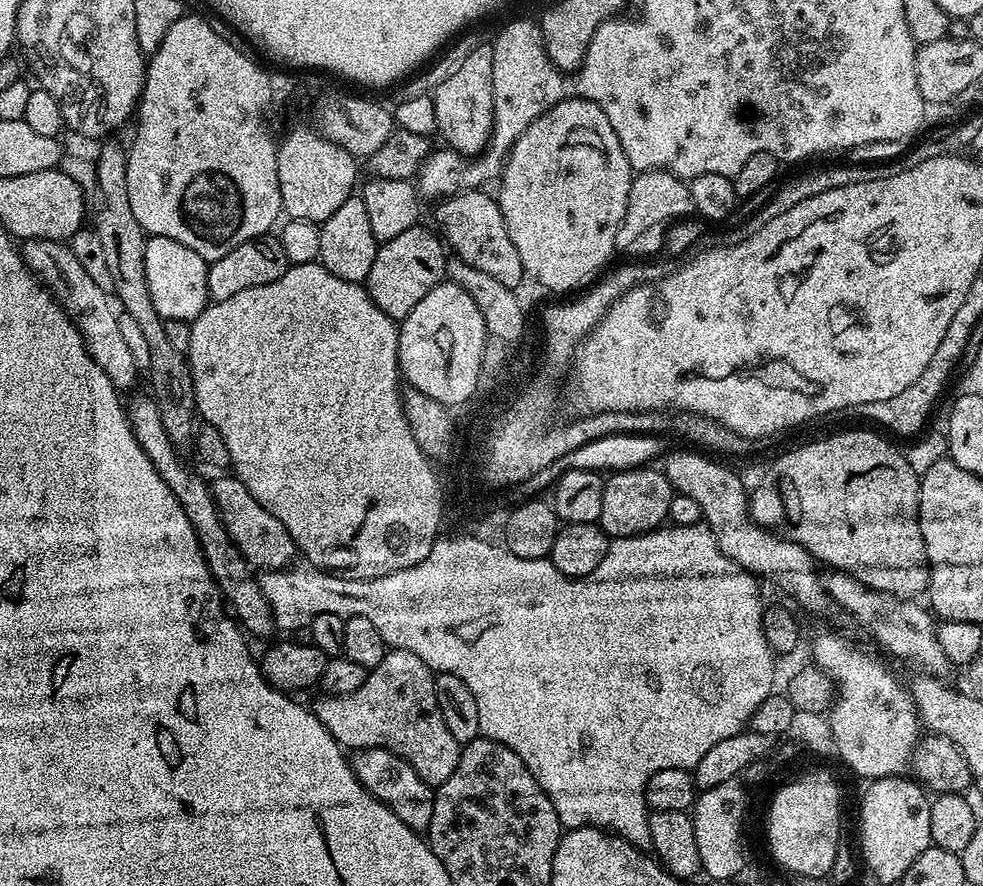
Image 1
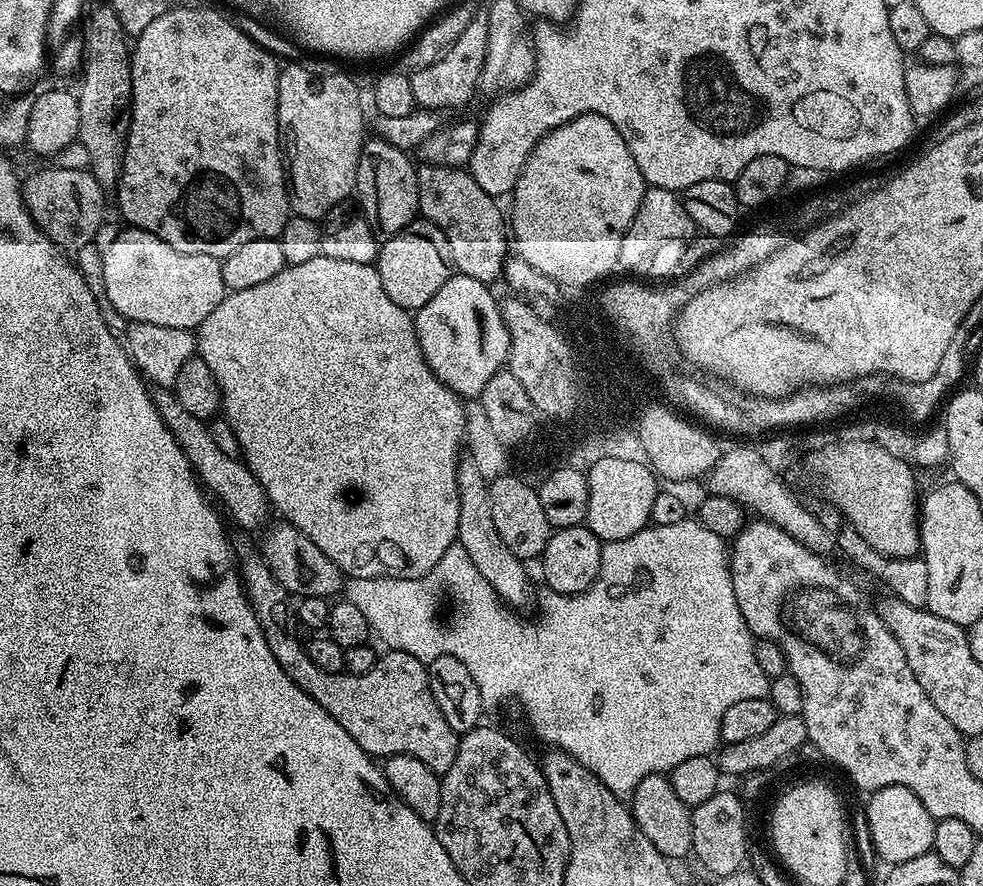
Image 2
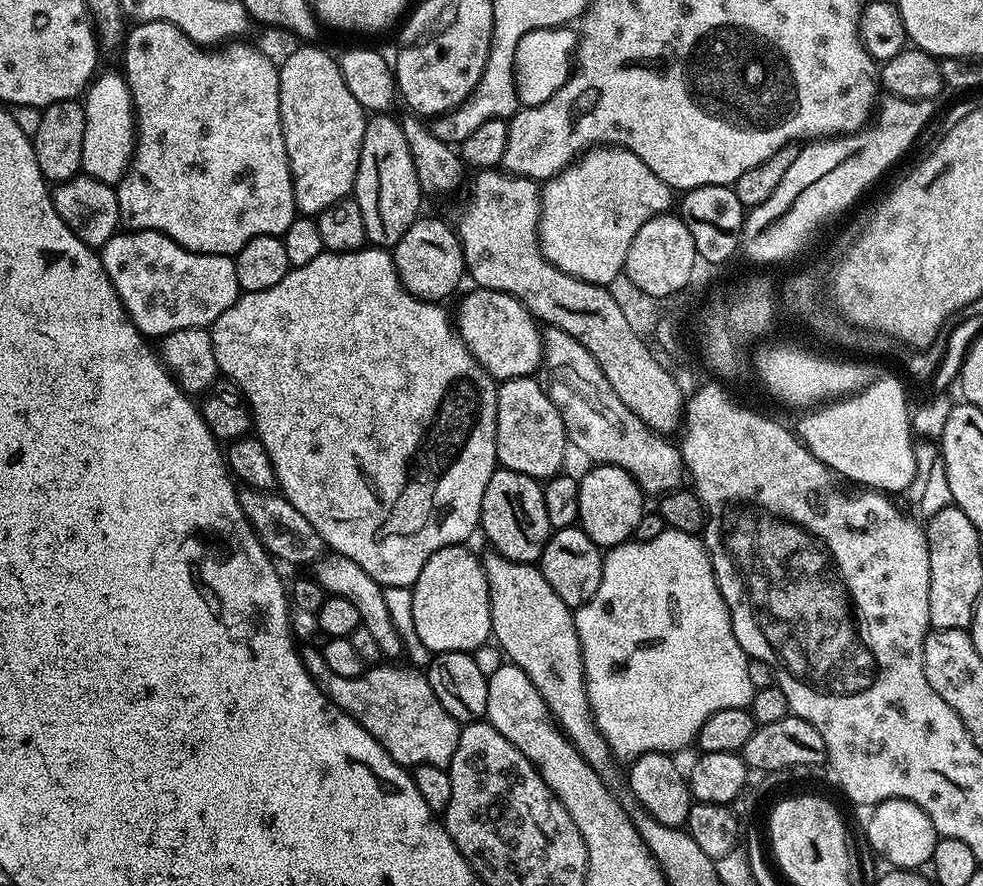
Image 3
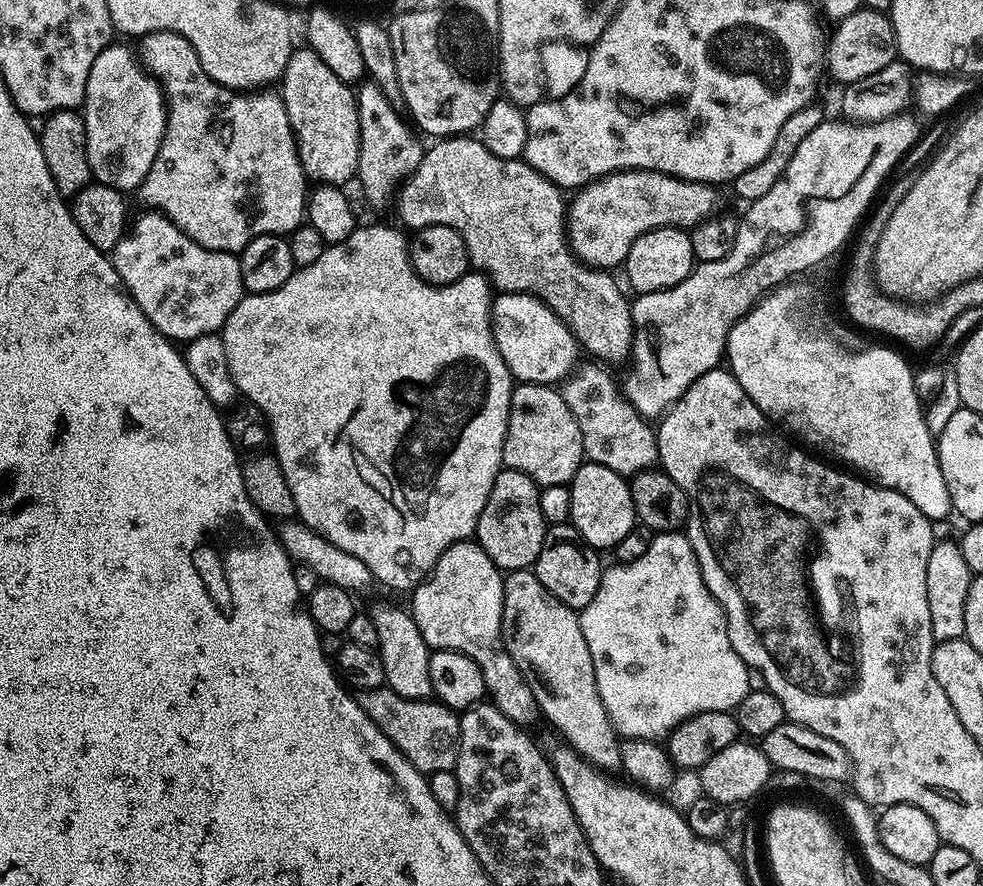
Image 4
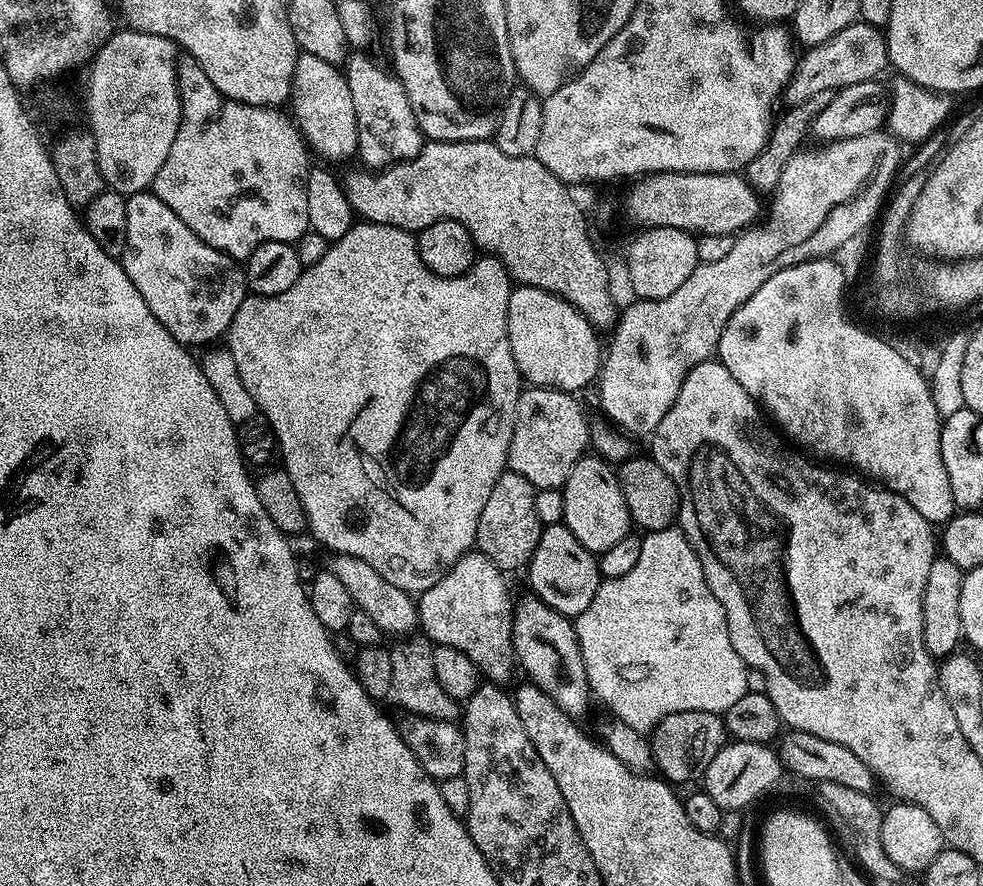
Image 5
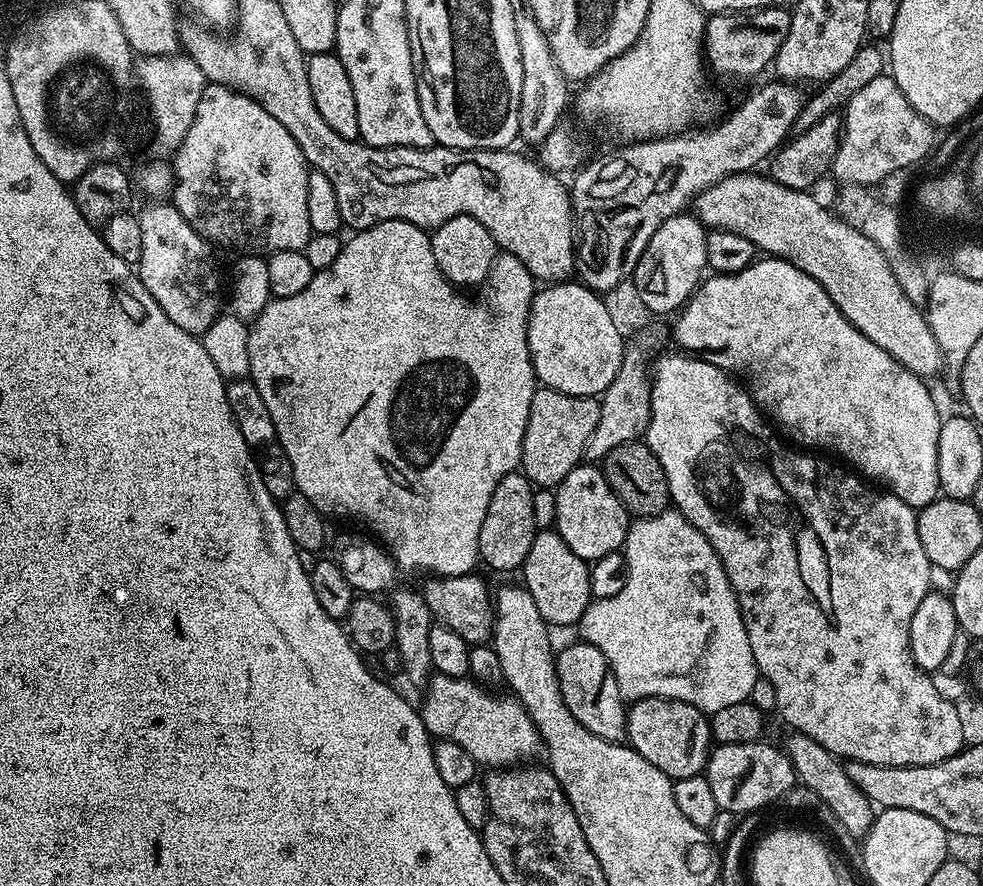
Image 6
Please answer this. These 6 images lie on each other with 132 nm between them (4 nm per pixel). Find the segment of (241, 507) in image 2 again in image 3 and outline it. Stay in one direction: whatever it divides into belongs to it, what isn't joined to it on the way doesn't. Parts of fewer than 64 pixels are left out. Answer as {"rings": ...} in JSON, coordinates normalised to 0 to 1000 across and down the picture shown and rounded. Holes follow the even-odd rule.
{"rings":[[[251,549],[245,550],[242,555],[246,580],[254,589],[254,594],[260,600],[266,616],[273,623],[274,628],[282,633],[290,632],[293,637],[310,637],[323,632],[331,622],[332,615],[330,608],[295,571],[295,567],[286,560],[284,554],[278,553],[268,555],[261,551]]]}

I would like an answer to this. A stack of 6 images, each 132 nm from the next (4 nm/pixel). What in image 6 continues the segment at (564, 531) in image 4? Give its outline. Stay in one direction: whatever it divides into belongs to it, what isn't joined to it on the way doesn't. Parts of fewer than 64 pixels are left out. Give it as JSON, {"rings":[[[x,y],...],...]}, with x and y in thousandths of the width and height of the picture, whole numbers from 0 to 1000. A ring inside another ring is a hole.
{"rings":[[[565,598],[546,599],[543,616],[539,616],[539,625],[535,625],[535,634],[531,642],[531,663],[543,675],[543,684],[547,684],[547,693],[558,707],[566,704],[589,705],[594,696],[600,678],[601,648],[599,633],[593,632]]]}

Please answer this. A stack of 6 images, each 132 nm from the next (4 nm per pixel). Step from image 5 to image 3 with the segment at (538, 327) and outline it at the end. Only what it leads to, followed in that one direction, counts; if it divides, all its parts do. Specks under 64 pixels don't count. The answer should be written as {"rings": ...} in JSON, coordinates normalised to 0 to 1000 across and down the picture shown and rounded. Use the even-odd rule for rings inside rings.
{"rings":[[[481,324],[468,339],[468,349],[462,352],[462,370],[468,378],[468,384],[476,393],[481,405],[490,412],[502,429],[512,431],[528,424],[541,424],[547,415],[547,369],[540,352],[528,343],[524,336],[514,330],[504,330],[497,325]]]}

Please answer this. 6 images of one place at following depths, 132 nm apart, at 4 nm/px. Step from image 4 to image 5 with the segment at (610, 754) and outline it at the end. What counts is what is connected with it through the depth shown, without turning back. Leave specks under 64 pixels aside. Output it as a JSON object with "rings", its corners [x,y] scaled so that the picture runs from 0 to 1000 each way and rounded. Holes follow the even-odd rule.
{"rings":[[[538,675],[530,682],[528,678],[521,698],[521,728],[528,751],[537,758],[540,771],[548,774],[557,787],[564,788],[578,808],[590,810],[598,799],[600,778],[585,703],[550,677]]]}

